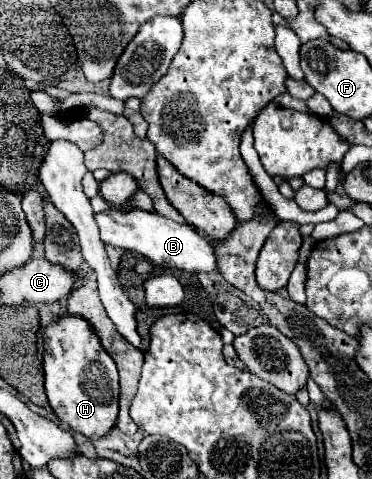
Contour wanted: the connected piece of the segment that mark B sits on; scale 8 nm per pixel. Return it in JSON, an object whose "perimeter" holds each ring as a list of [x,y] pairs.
{"perimeter":[[[108,208],[96,214],[96,224],[100,228],[100,240],[110,246],[120,246],[122,250],[134,250],[150,260],[158,268],[180,268],[188,272],[210,272],[216,270],[216,258],[212,246],[190,226],[172,222],[156,212],[144,212],[138,208]]]}

